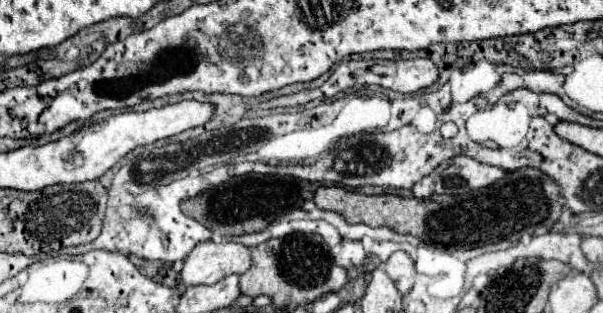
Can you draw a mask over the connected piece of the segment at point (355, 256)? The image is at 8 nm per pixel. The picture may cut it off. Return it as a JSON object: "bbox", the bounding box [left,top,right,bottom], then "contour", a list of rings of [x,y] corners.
{"bbox":[335,241,365,269],"contour":[[[341,241],[341,247],[335,253],[335,263],[345,269],[361,265],[363,259],[365,259],[365,249],[359,241]]]}

